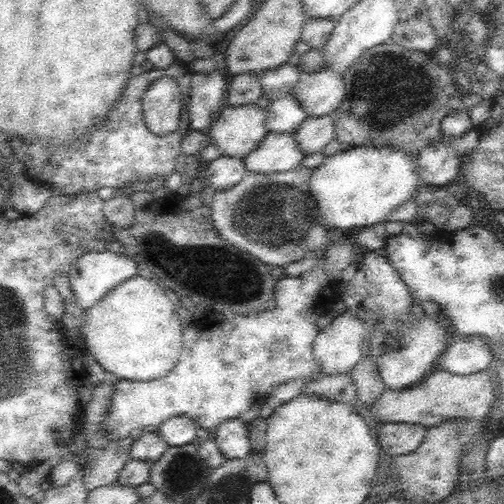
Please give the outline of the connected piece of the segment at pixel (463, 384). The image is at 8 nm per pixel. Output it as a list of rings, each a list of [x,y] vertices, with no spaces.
[[[437,366],[429,372],[421,384],[406,389],[391,390],[386,388],[380,398],[370,408],[371,418],[378,423],[405,423],[406,425],[421,424],[427,429],[448,421],[452,416],[477,418],[485,420],[490,406],[496,399],[497,387],[492,382],[495,373],[489,369],[469,375],[450,373]]]

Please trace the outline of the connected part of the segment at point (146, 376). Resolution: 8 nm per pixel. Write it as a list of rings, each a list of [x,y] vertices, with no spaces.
[[[138,275],[122,282],[104,295],[95,306],[86,309],[84,318],[86,322],[78,332],[81,336],[81,346],[94,355],[104,370],[115,374],[119,380],[124,378],[126,381],[149,382],[170,372],[180,358],[182,350],[180,318],[176,316],[176,308],[168,300],[164,288],[152,282],[150,278]]]

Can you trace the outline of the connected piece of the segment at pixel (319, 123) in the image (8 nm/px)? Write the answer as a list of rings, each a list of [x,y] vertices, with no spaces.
[[[331,115],[307,116],[292,135],[298,143],[298,148],[302,150],[304,156],[307,156],[322,152],[330,140],[334,140],[334,132],[335,124]]]

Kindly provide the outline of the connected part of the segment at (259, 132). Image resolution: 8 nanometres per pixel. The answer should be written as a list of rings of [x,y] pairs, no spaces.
[[[227,104],[221,109],[218,118],[212,122],[207,142],[216,145],[222,151],[222,155],[243,159],[269,133],[264,122],[266,122],[266,111],[256,104],[242,106]]]

